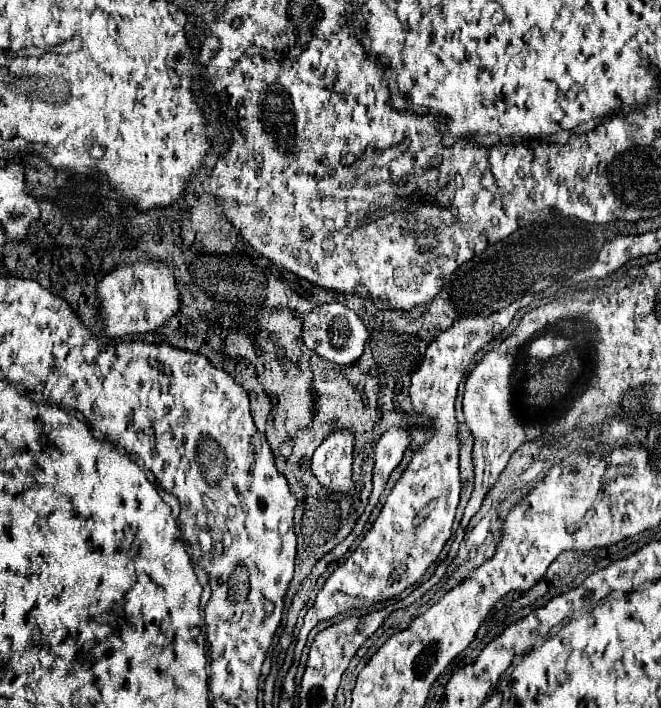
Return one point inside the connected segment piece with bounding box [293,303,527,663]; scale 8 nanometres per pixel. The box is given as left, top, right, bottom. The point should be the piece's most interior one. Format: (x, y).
(415, 522)

